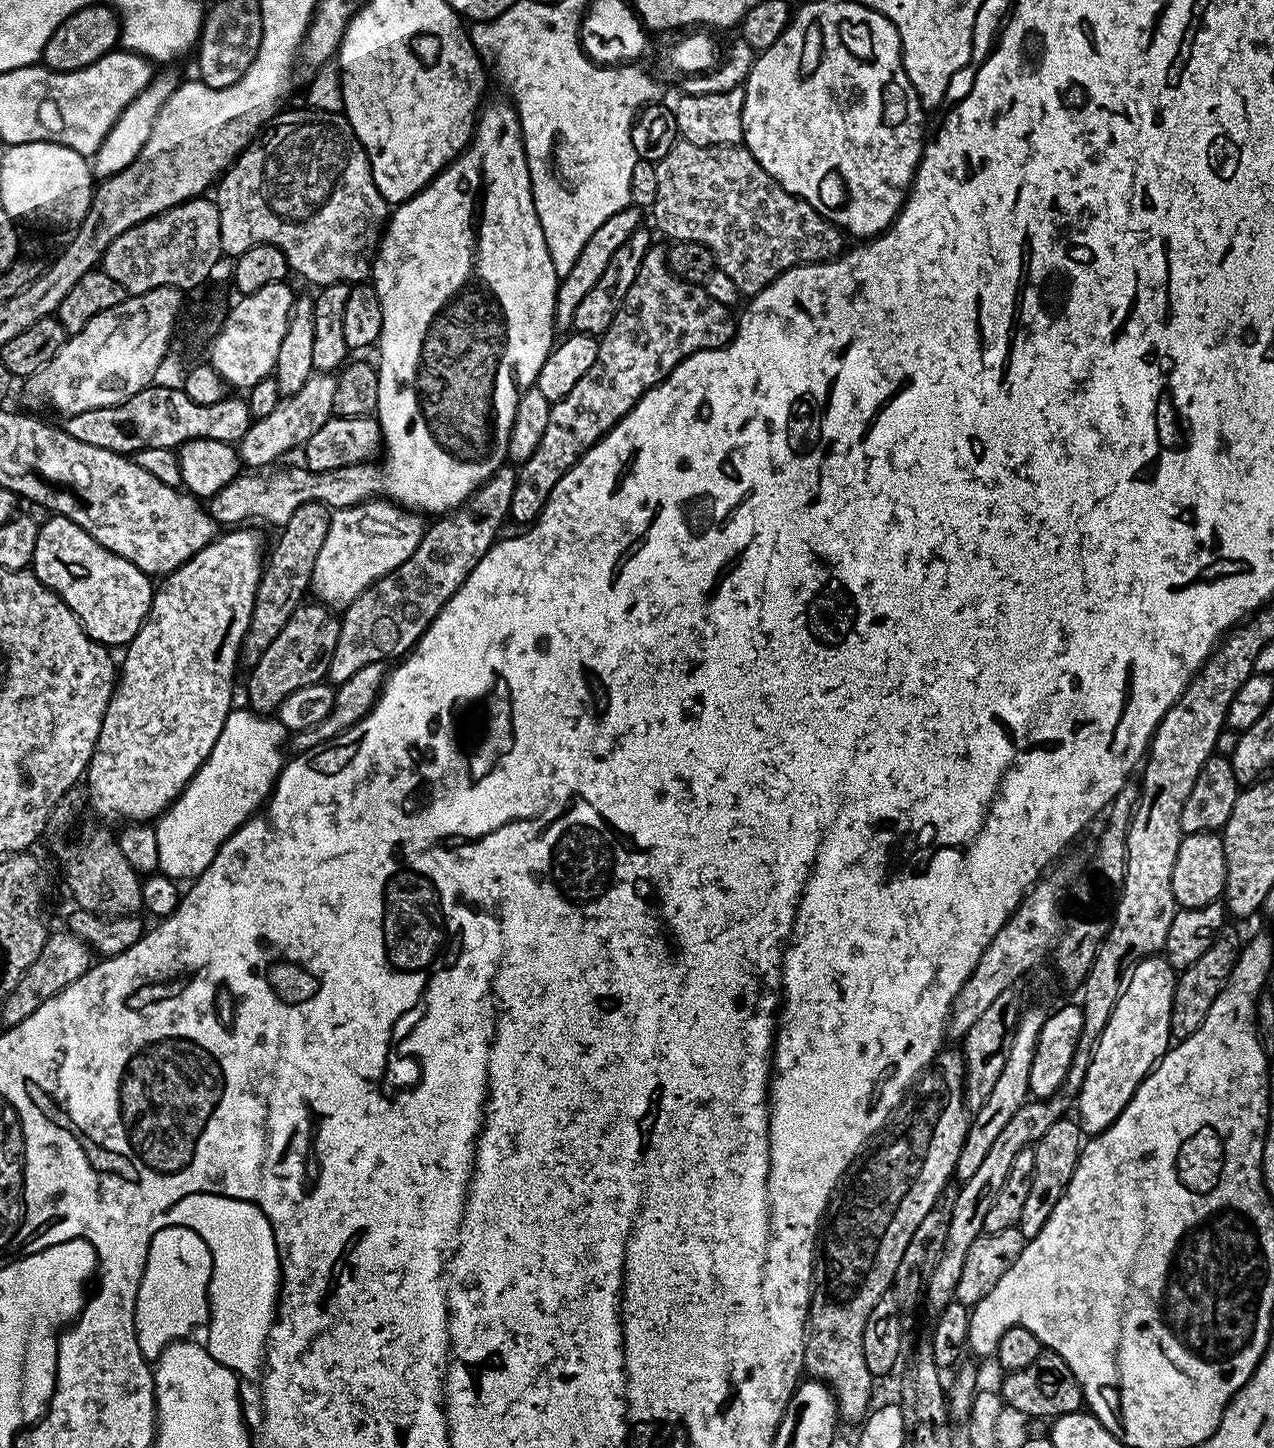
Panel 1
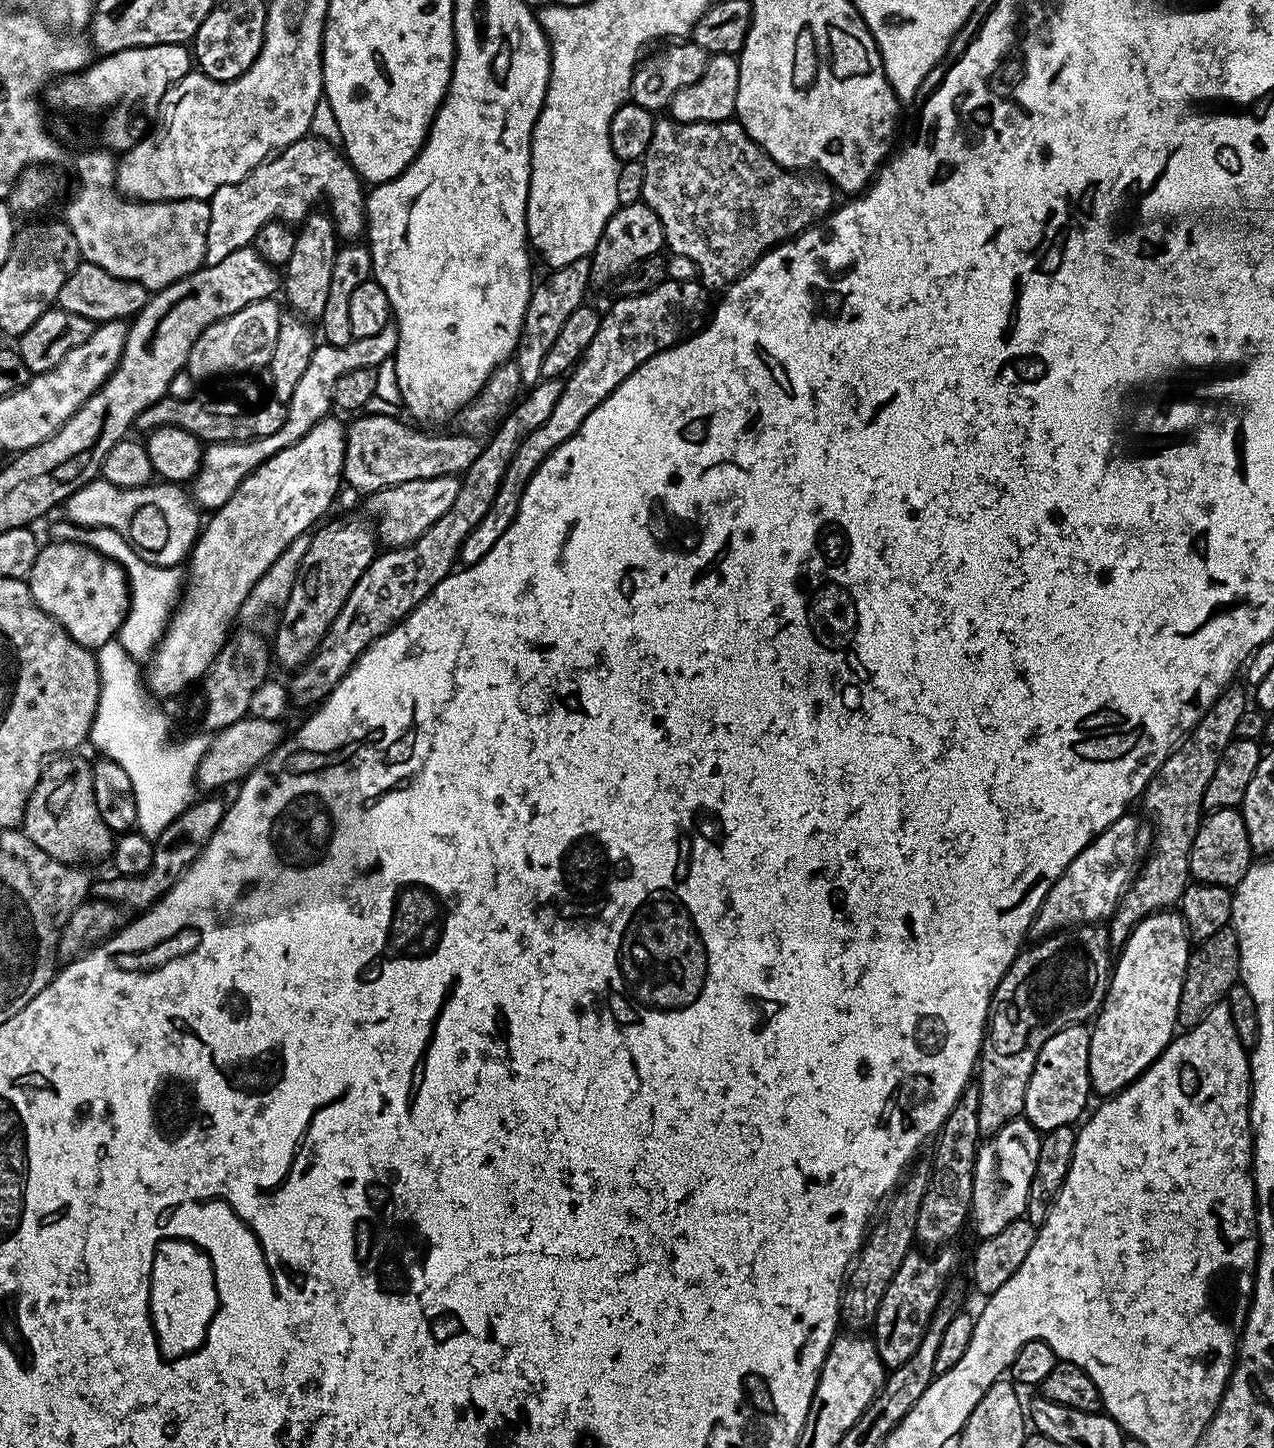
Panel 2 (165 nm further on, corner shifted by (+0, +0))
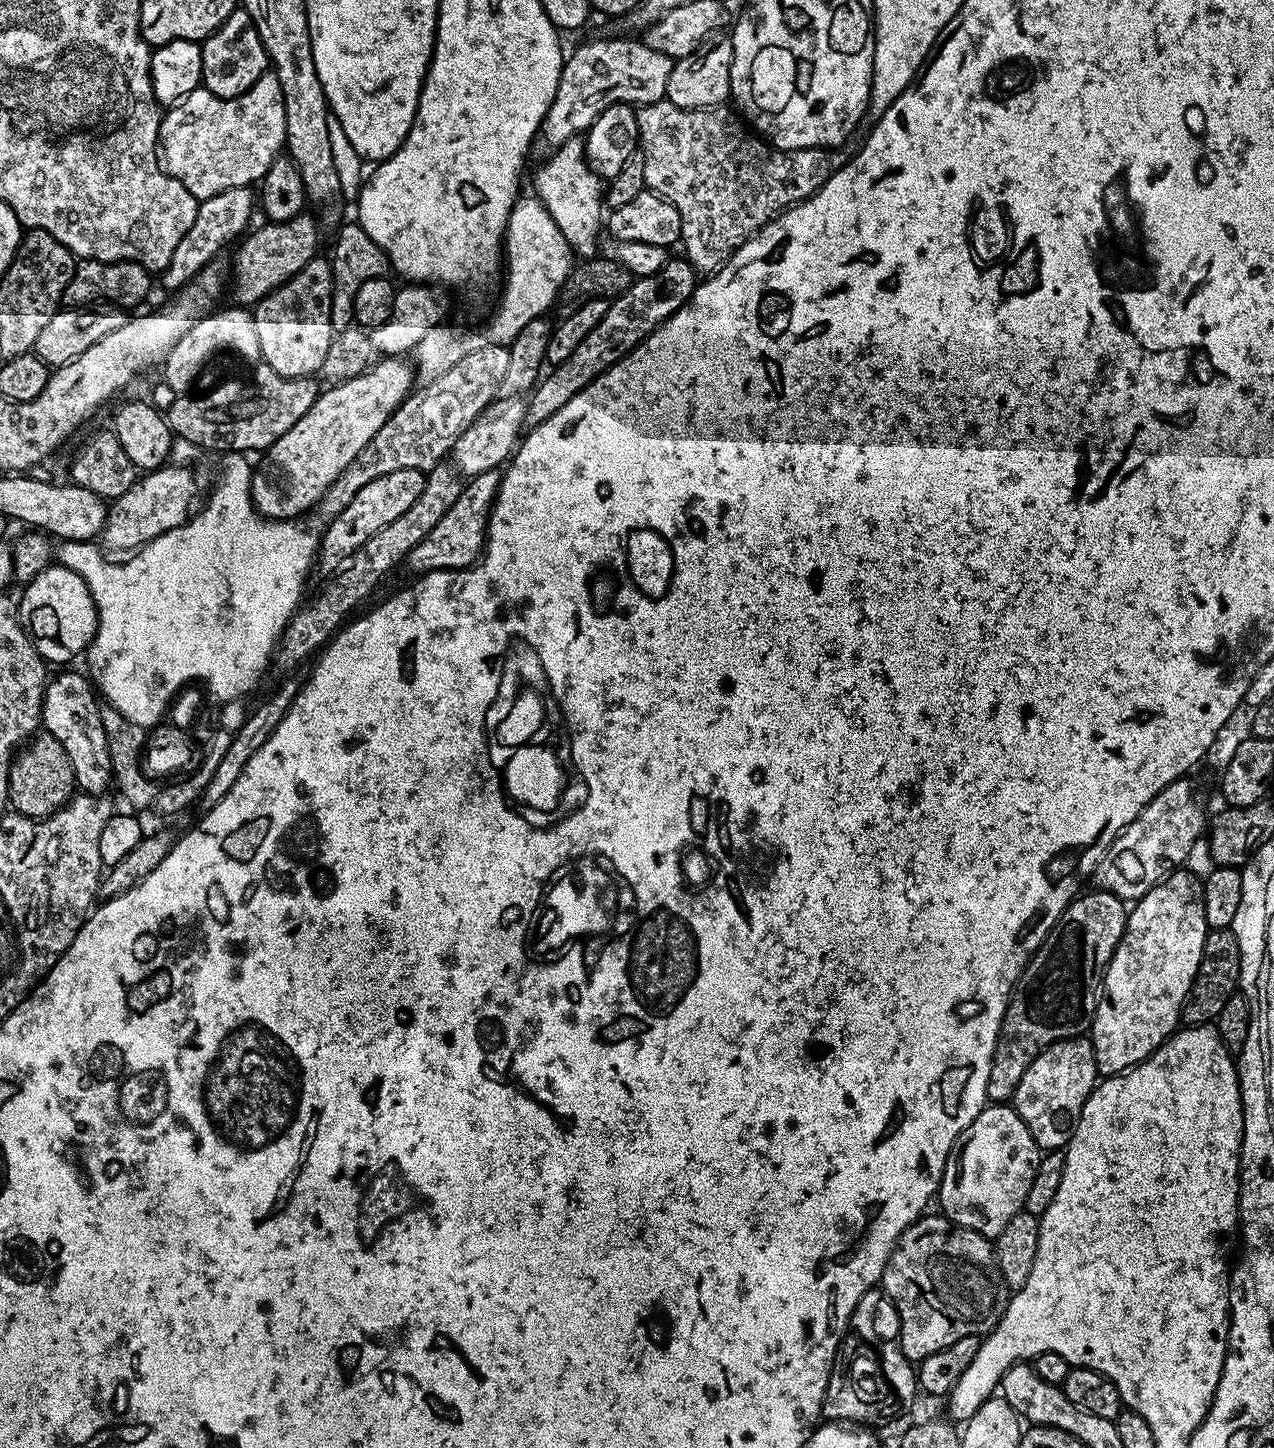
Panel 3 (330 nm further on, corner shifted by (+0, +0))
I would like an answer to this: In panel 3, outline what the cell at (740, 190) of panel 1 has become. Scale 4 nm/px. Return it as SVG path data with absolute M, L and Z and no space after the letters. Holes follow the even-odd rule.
M666 98L636 108L640 135L638 150L646 162L645 189L661 196L678 210L678 218L682 218L680 244L684 248L683 255L700 274L717 272L751 236L792 205L808 200L834 171L834 163L825 149L774 148L767 139L745 127L741 117L729 108L679 108Z

